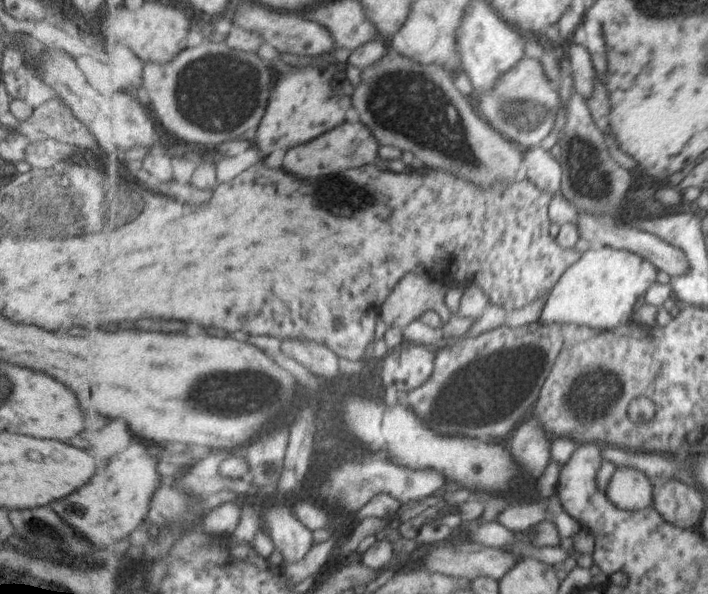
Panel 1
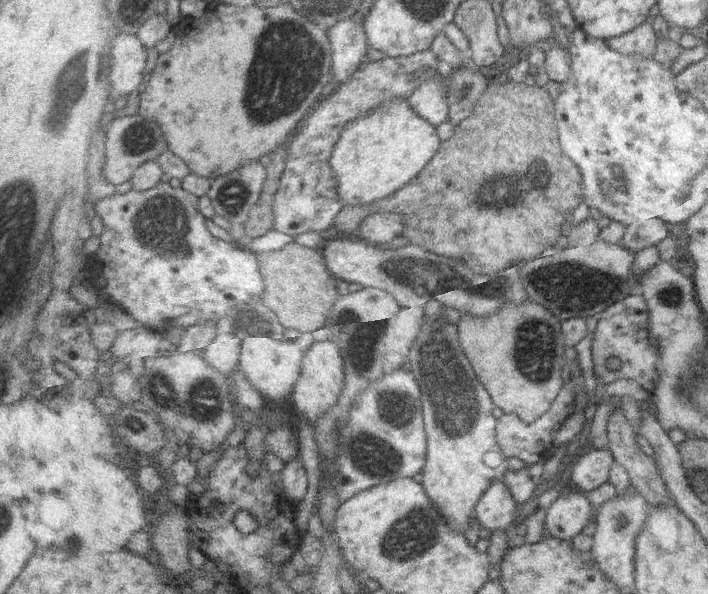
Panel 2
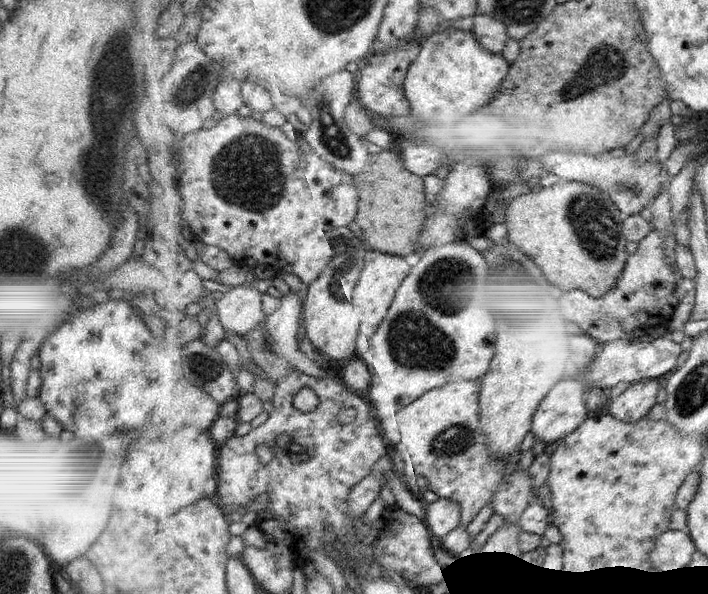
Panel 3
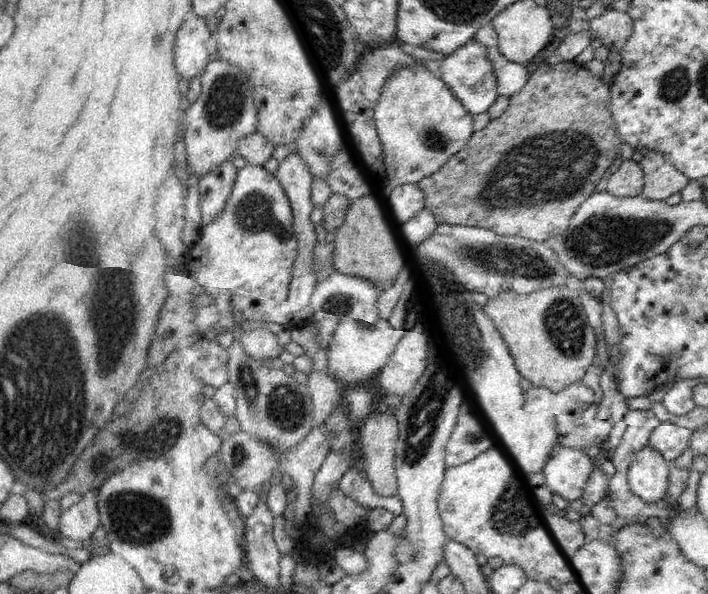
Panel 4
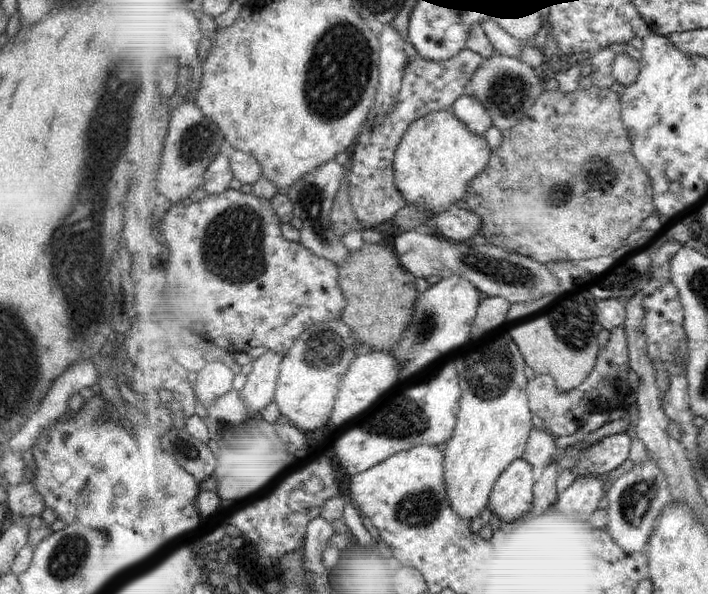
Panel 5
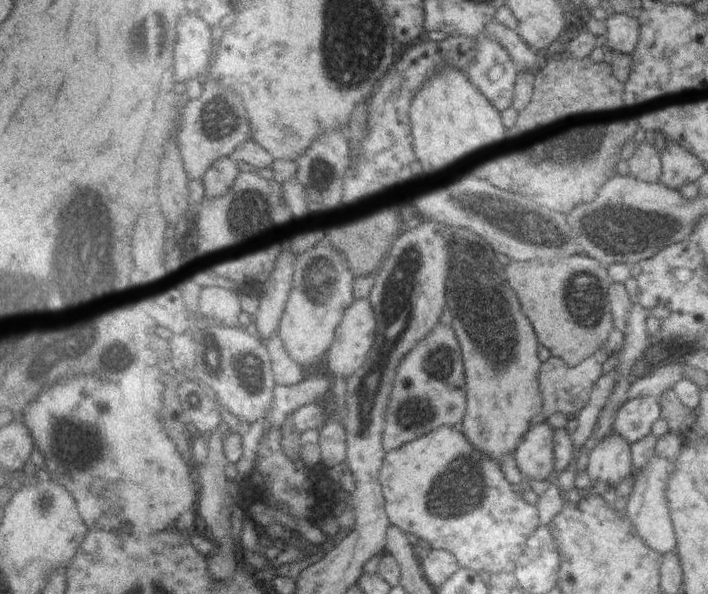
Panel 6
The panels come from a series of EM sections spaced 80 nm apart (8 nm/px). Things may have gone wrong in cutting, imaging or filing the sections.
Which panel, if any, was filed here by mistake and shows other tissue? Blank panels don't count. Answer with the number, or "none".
1

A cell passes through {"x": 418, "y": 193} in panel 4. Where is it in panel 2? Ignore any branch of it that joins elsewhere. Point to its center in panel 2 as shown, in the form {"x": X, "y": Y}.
{"x": 381, "y": 229}

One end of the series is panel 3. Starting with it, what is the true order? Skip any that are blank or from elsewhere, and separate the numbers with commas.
3, 5, 2, 6, 4

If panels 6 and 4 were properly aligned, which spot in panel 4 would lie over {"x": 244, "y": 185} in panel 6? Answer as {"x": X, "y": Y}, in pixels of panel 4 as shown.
{"x": 245, "y": 182}

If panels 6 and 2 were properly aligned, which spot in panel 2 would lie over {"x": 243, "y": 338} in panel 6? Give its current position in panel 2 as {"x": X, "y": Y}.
{"x": 196, "y": 361}

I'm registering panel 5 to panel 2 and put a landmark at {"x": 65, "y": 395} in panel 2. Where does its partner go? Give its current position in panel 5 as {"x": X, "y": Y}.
{"x": 142, "y": 429}

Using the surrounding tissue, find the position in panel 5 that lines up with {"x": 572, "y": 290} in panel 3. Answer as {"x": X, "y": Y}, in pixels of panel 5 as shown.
{"x": 541, "y": 370}

